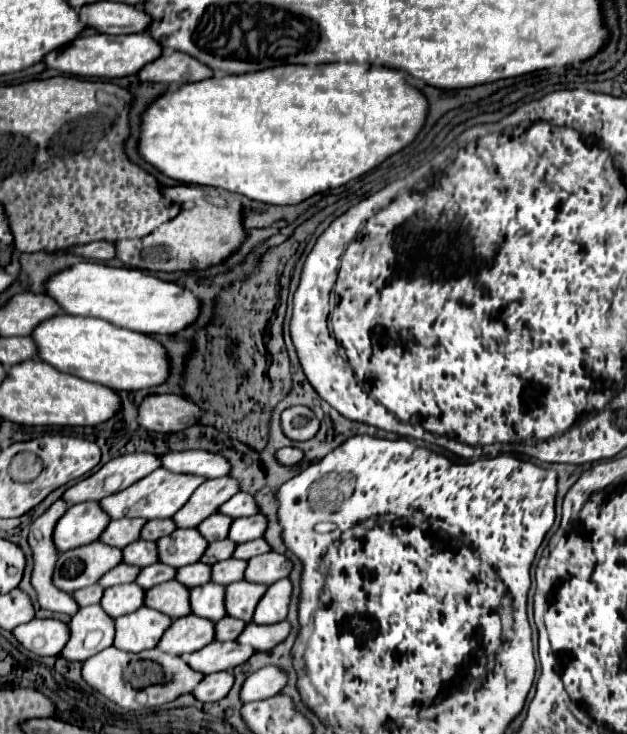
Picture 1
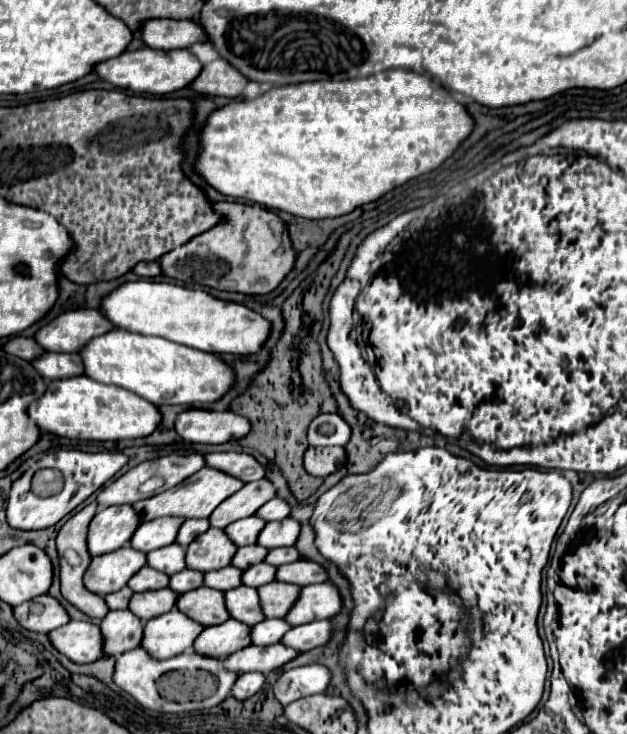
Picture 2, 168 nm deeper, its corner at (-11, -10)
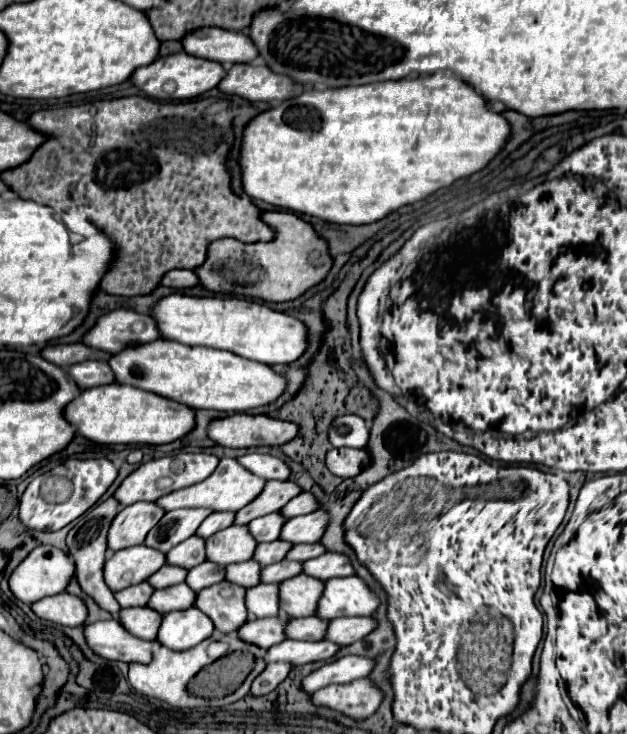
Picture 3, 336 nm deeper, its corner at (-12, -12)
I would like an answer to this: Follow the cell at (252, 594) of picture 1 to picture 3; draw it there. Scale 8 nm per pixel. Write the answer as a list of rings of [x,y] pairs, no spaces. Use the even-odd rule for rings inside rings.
[[[308,574],[294,576],[280,584],[280,614],[292,618],[316,614],[318,600],[324,594],[324,582]]]

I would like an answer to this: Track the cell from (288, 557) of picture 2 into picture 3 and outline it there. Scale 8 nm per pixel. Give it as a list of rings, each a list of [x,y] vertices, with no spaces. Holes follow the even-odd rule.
[[[296,544],[294,548],[292,548],[292,552],[288,552],[288,560],[310,560],[310,558],[316,558],[316,556],[320,556],[320,554],[324,554],[326,552],[326,548],[322,546],[322,544]]]

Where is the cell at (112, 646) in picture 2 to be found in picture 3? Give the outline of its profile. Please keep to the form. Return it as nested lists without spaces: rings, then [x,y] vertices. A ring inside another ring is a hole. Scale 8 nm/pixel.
[[[144,606],[144,608],[124,608],[118,614],[120,622],[132,632],[134,636],[142,636],[142,640],[154,640],[158,628],[162,624],[162,614]]]

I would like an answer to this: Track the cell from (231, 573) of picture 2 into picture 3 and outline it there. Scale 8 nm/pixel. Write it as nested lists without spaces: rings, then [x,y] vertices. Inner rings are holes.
[[[256,560],[230,564],[230,566],[226,566],[226,580],[236,582],[244,588],[252,588],[252,586],[258,586],[262,582],[260,572],[262,572],[262,566]]]

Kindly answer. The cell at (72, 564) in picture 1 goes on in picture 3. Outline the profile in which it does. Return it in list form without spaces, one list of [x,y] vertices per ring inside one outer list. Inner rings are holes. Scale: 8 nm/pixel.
[[[130,546],[116,552],[104,566],[104,580],[112,592],[148,580],[166,564],[166,554],[150,546]]]

